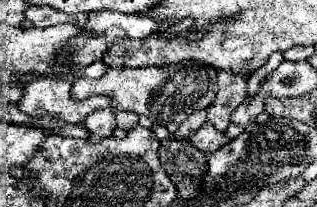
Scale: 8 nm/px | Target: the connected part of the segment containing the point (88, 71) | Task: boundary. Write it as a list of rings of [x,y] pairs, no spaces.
[[[100,59],[82,69],[74,69],[74,67],[72,67],[70,71],[75,78],[88,77],[98,79],[106,72],[106,67],[107,66]]]

